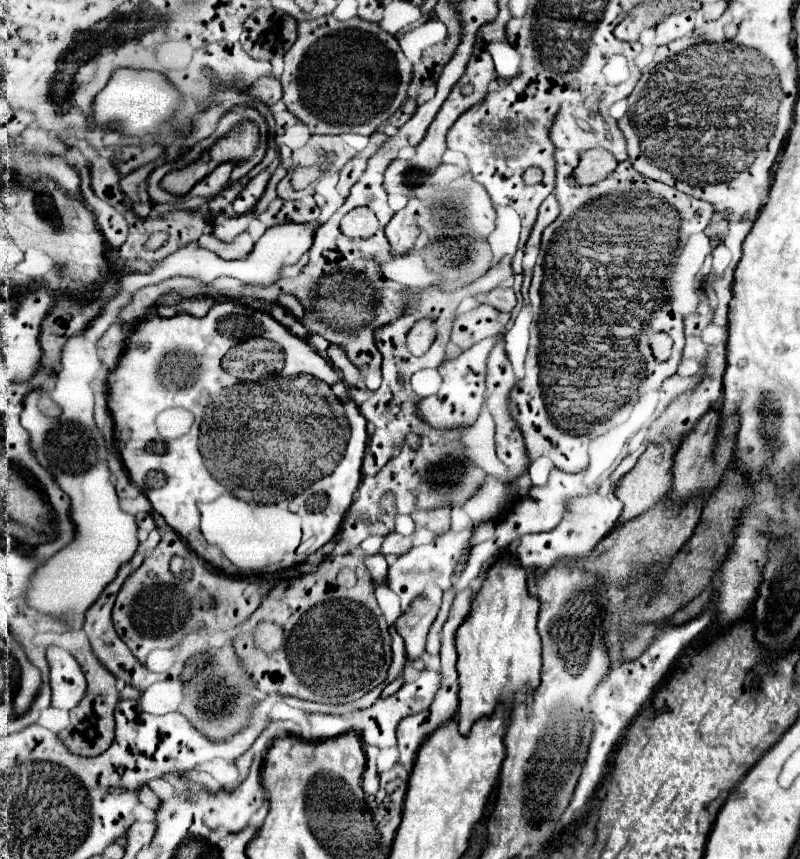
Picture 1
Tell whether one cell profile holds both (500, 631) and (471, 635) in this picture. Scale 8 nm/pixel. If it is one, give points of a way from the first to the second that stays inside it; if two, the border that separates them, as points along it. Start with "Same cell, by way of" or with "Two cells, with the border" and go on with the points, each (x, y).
Same cell, by way of (485, 622)

